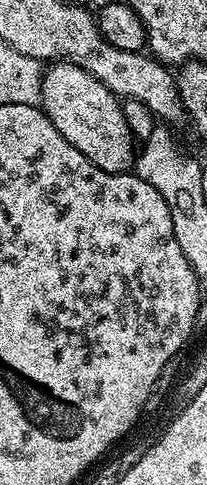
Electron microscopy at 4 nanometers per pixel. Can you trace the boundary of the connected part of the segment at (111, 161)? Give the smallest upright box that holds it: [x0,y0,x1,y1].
[40,62,135,172]

